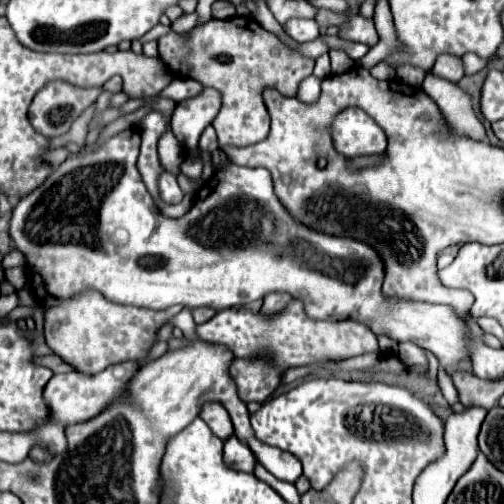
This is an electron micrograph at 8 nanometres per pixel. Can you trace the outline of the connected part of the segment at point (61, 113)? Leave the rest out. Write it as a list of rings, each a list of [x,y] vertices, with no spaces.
[[[51,80],[35,94],[31,108],[29,108],[29,120],[31,120],[33,128],[37,132],[41,132],[43,136],[47,136],[47,138],[61,136],[69,130],[73,120],[77,116],[81,116],[97,100],[97,96],[101,92],[103,92],[103,88],[81,88],[81,86],[73,86],[65,80]]]

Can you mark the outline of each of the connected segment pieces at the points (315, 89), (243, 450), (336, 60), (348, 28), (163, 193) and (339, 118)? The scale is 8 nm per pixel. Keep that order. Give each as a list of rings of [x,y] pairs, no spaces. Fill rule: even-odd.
[[[309,76],[305,82],[301,82],[301,90],[297,92],[297,98],[305,100],[305,102],[315,102],[319,98],[319,92],[321,92],[319,86],[321,86],[321,78]]]
[[[231,436],[225,440],[225,448],[223,448],[223,460],[227,466],[231,466],[233,470],[241,470],[241,472],[253,472],[255,470],[255,456],[251,452],[251,448],[247,444],[243,444],[239,438]]]
[[[341,48],[329,50],[329,56],[331,56],[331,72],[333,74],[341,74],[341,72],[351,70],[351,58],[347,56],[345,50],[341,50]]]
[[[357,14],[357,16],[349,16],[349,20],[339,26],[339,38],[347,42],[361,42],[367,46],[375,46],[379,36],[373,26],[373,18],[365,18]]]
[[[165,168],[161,170],[161,176],[159,176],[159,196],[165,204],[177,204],[183,200],[183,192],[177,184],[177,176]]]
[[[345,108],[333,118],[333,146],[347,158],[361,154],[383,154],[387,136],[379,124],[361,108]]]

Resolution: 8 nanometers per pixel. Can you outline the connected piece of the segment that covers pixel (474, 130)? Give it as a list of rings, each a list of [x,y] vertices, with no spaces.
[[[429,72],[429,76],[425,76],[423,90],[435,100],[447,124],[455,132],[461,132],[463,136],[469,136],[473,140],[487,140],[481,120],[471,110],[469,96],[457,84],[433,76],[433,72]]]

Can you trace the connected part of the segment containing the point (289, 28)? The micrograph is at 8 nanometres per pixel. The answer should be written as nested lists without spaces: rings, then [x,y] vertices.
[[[291,18],[285,22],[283,30],[287,32],[287,36],[291,36],[299,44],[311,42],[319,36],[319,26],[311,18]]]

